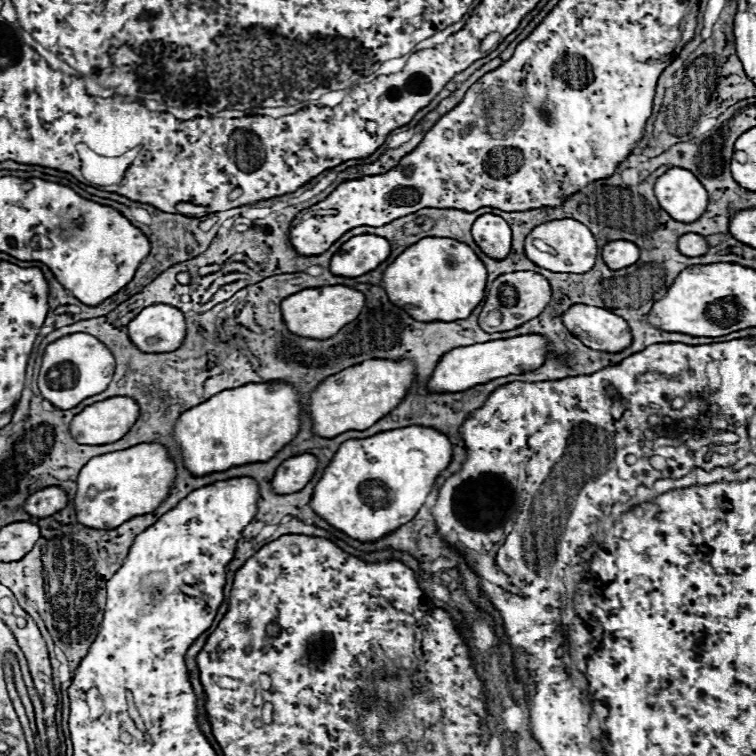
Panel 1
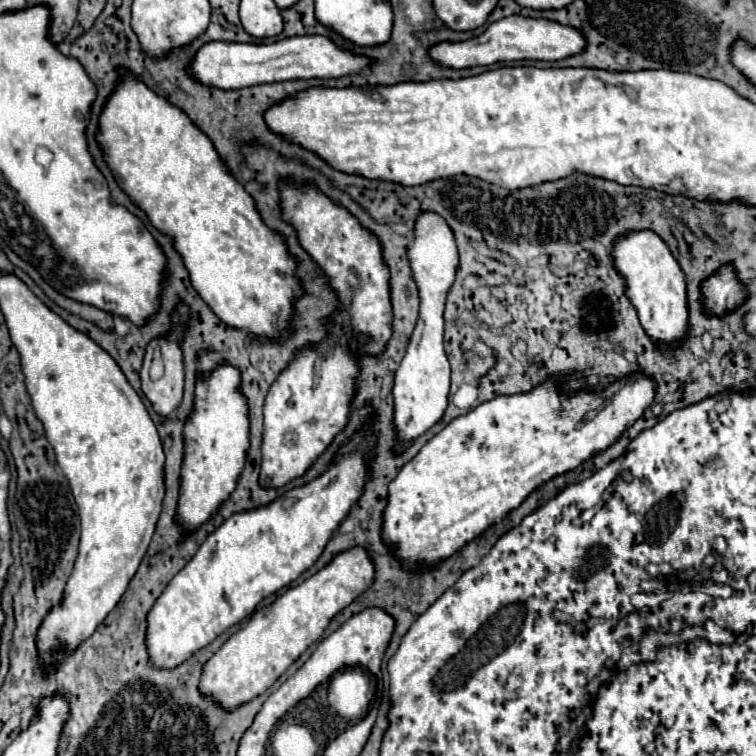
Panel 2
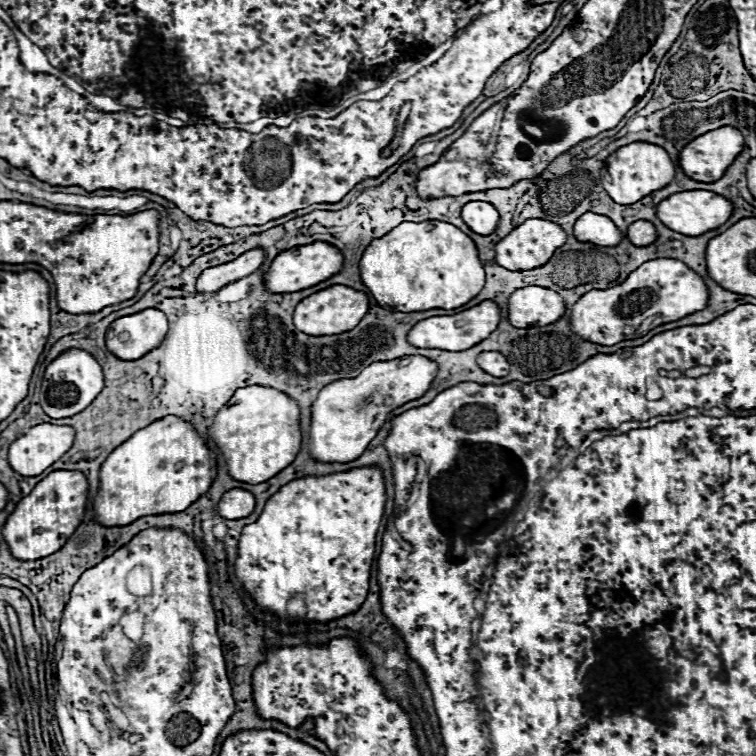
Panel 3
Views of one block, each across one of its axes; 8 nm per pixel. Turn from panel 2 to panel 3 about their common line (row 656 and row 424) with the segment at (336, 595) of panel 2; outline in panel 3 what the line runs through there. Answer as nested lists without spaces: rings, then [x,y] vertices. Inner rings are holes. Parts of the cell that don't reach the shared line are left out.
[[[246,386],[236,390],[228,404],[216,414],[208,434],[220,448],[228,466],[228,474],[234,480],[260,484],[276,476],[280,468],[286,468],[294,462],[302,442],[300,410],[296,402],[280,390],[266,386]]]

